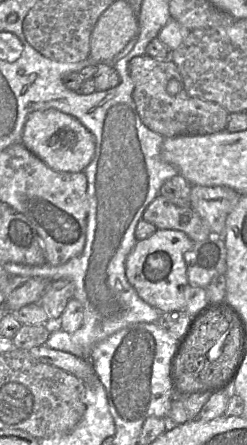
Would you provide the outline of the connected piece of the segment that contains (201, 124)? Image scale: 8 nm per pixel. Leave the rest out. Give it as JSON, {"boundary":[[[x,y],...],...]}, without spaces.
{"boundary":[[[148,55],[129,62],[129,75],[134,83],[133,100],[142,123],[165,137],[203,136],[225,131],[229,112],[221,105],[190,96],[177,66],[169,59]]]}

